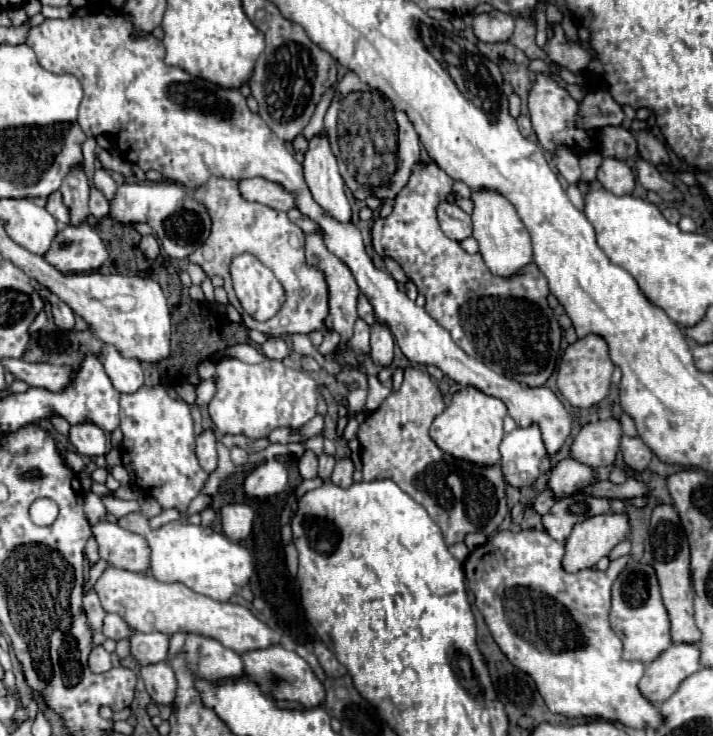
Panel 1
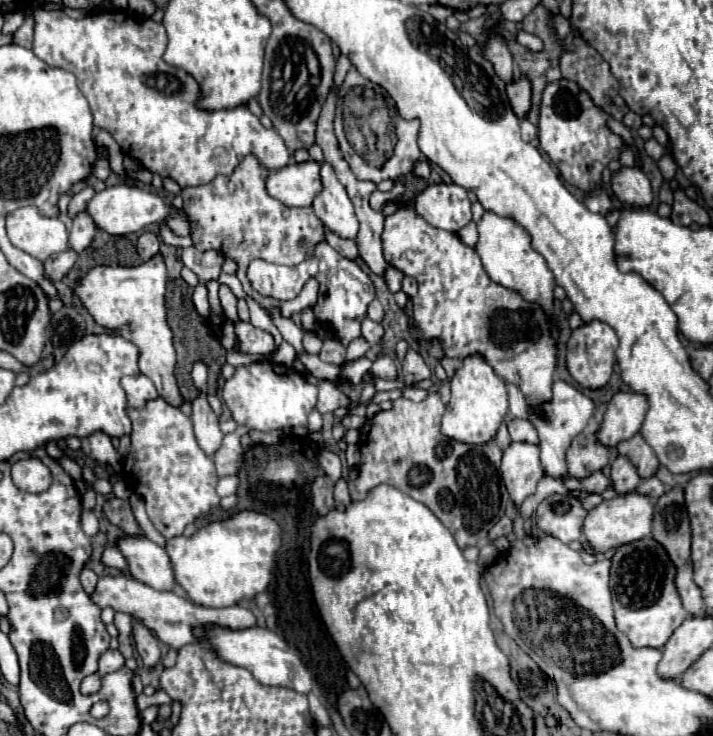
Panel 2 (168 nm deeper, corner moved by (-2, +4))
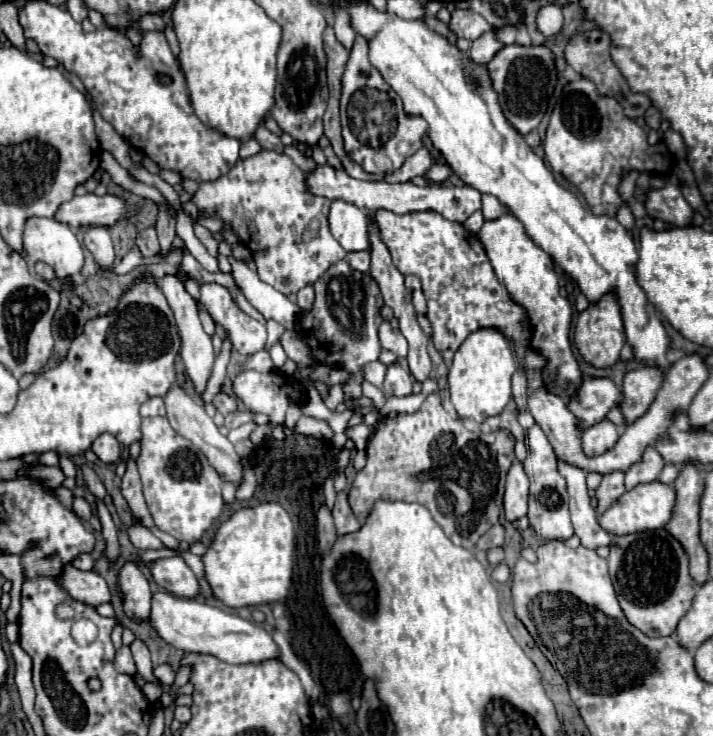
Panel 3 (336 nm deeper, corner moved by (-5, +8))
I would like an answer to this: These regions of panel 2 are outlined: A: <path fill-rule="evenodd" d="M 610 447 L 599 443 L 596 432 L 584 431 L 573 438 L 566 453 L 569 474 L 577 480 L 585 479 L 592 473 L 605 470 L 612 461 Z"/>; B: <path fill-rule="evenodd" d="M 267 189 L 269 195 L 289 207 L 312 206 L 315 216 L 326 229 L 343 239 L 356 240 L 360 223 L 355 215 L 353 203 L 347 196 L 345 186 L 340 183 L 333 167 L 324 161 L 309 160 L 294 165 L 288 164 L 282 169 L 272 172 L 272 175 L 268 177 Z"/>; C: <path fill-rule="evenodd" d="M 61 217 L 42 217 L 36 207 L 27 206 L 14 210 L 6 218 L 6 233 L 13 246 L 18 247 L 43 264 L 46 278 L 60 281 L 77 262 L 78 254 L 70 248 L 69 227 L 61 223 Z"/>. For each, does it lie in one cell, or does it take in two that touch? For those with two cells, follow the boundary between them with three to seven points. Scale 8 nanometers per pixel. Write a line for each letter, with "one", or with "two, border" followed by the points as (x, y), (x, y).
A: one
B: two, border (322, 162), (320, 177), (323, 189), (312, 200), (312, 205)
C: two, border (70, 248), (53, 254), (42, 263)

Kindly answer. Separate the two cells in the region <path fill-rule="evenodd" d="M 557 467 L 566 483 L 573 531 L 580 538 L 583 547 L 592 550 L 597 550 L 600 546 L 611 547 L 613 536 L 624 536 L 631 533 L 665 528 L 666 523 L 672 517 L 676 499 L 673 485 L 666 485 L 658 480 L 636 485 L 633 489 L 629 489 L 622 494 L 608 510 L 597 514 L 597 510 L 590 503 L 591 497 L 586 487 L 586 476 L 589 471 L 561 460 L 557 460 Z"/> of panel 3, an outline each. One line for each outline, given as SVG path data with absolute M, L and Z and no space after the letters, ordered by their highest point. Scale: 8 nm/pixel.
M557 460L560 475L564 477L569 496L571 523L581 545L597 550L600 546L611 547L613 536L610 536L597 521L597 510L590 503L591 497L586 487L588 470Z
M660 481L642 483L633 489L627 490L609 507L608 510L597 514L600 527L608 532L610 536L624 536L631 533L665 528L666 523L672 517L675 507L676 494L673 485L666 485Z

